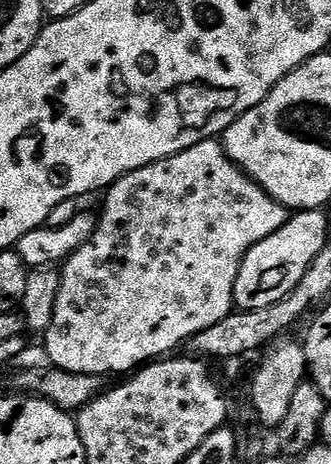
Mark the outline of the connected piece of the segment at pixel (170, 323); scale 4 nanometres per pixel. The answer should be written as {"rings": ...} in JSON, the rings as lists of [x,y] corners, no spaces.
{"rings":[[[211,140],[208,142],[201,142],[200,144],[192,144],[192,148],[188,148],[184,152],[180,152],[171,158],[165,158],[159,162],[148,164],[144,168],[140,168],[136,172],[128,172],[120,180],[116,180],[105,191],[104,197],[106,199],[102,202],[102,214],[97,215],[98,227],[92,232],[92,236],[79,250],[75,250],[69,258],[65,259],[64,265],[61,267],[60,273],[62,276],[62,283],[60,284],[60,296],[56,296],[56,312],[52,316],[52,324],[46,329],[44,341],[46,341],[46,354],[50,357],[49,365],[56,370],[63,370],[64,372],[72,372],[73,374],[96,374],[99,376],[107,376],[106,374],[122,374],[118,376],[126,376],[131,372],[155,361],[161,359],[163,356],[169,355],[178,345],[189,343],[190,339],[195,338],[200,332],[204,332],[204,328],[212,328],[212,324],[217,324],[218,321],[224,320],[224,316],[228,316],[235,309],[234,304],[234,285],[236,284],[236,276],[240,264],[244,260],[244,256],[256,244],[260,244],[260,240],[264,240],[268,236],[272,236],[272,232],[276,232],[285,224],[288,217],[287,207],[282,206],[273,198],[268,192],[264,192],[264,188],[259,182],[253,182],[249,174],[245,174],[231,158],[226,154],[226,147],[221,141]]]}

